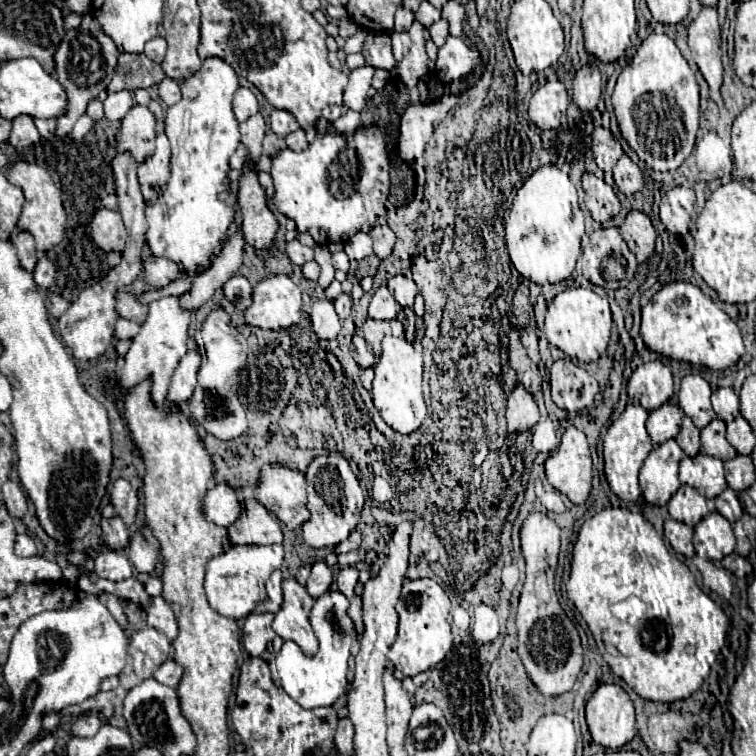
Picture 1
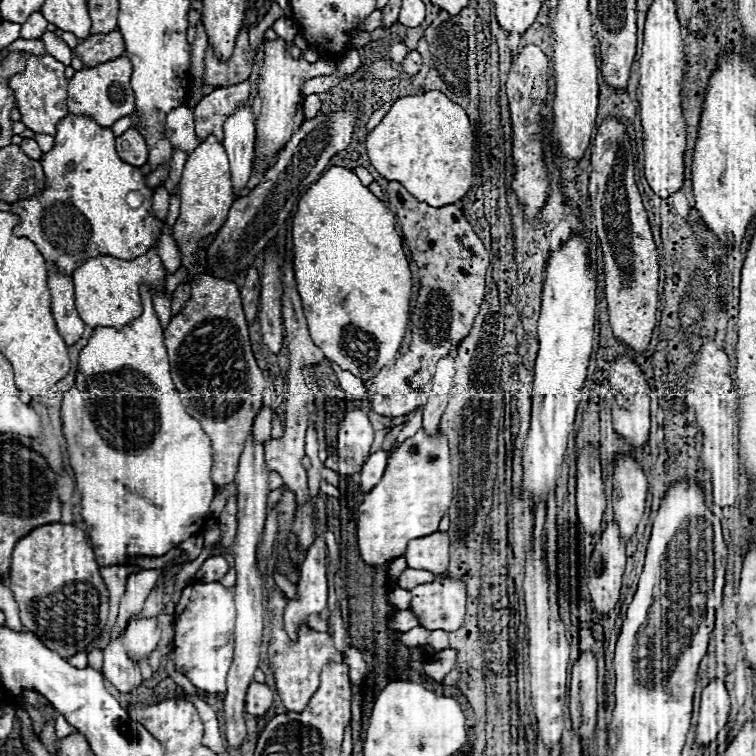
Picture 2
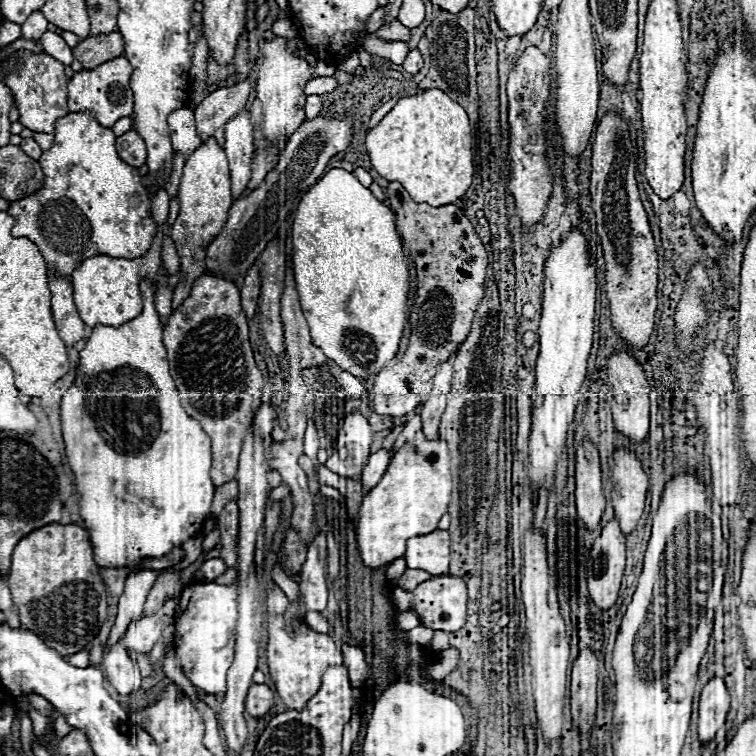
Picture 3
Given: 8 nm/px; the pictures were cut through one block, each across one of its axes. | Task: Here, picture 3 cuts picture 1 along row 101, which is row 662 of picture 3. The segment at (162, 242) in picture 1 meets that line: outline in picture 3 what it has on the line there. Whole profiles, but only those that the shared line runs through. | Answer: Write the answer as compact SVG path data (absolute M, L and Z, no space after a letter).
M197 583L182 590L176 612L176 654L186 678L208 694L226 692L226 670L234 660L238 584Z

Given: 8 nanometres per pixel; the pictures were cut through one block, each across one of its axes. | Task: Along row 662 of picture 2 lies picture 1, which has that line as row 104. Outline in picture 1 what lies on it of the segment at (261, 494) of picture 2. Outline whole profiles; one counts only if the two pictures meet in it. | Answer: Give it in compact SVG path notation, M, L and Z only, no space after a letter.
M240 86L240 88L236 90L236 94L234 94L232 108L234 108L236 120L238 120L238 122L244 122L246 118L250 118L252 114L258 112L258 100L256 100L256 96L254 96L248 88Z

